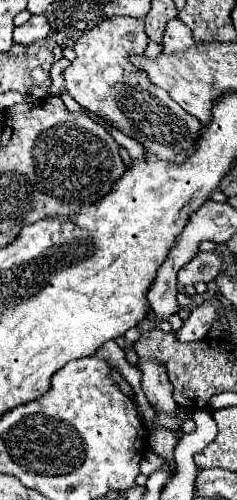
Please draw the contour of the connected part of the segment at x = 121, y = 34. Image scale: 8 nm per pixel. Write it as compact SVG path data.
M111 16L85 30L73 48L77 58L63 70L67 90L77 104L109 120L117 130L141 142L147 152L153 152L163 160L183 162L195 148L201 122L189 116L189 112L173 102L163 88L153 86L143 70L131 64L129 46L133 42L129 34L141 34L141 50L145 50L147 34L143 18Z

